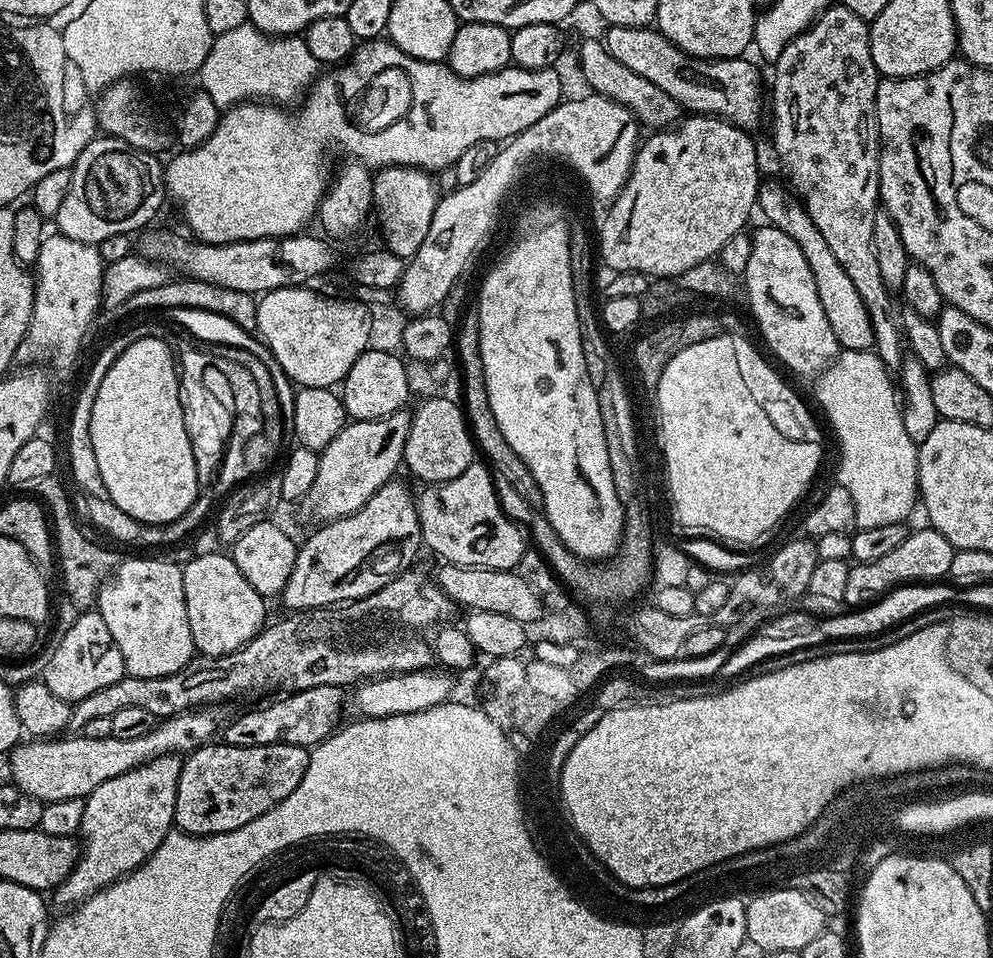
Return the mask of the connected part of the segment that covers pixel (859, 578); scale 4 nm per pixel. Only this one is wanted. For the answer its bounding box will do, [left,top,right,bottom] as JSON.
[843,526,954,606]

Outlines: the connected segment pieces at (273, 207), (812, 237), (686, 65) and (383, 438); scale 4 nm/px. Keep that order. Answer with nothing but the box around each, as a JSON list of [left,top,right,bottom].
[[164,39,562,244],[757,178,874,352],[602,25,766,130],[303,410,411,522]]

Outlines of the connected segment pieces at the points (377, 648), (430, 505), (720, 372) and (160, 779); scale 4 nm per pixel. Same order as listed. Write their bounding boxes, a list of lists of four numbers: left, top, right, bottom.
[[67,570,453,734],[416,462,526,569],[654,335,821,542],[54,755,182,906]]

